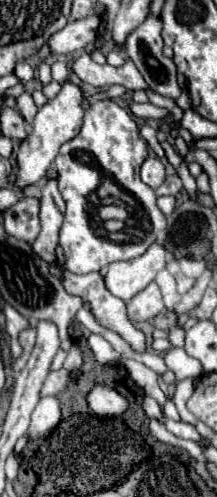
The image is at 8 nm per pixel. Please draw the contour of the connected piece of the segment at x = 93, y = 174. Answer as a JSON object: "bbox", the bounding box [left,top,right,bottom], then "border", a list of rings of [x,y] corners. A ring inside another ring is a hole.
{"bbox":[55,100,165,274],"border":[[[99,100],[95,102],[87,112],[85,120],[81,126],[81,132],[65,142],[55,158],[55,170],[57,170],[57,180],[59,180],[59,190],[63,194],[63,200],[67,204],[65,212],[65,222],[61,226],[59,234],[59,244],[65,250],[65,264],[67,270],[75,274],[87,274],[87,272],[99,272],[107,268],[111,262],[117,260],[131,260],[135,256],[141,256],[155,240],[161,230],[165,230],[165,214],[157,208],[155,204],[155,190],[151,190],[147,184],[141,182],[139,178],[139,168],[143,160],[147,158],[147,142],[141,138],[139,128],[135,120],[129,116],[127,110],[117,106],[113,100]],[[97,204],[117,204],[123,206],[129,214],[127,226],[123,226],[119,232],[109,232],[105,228],[105,222],[97,214]]]}

